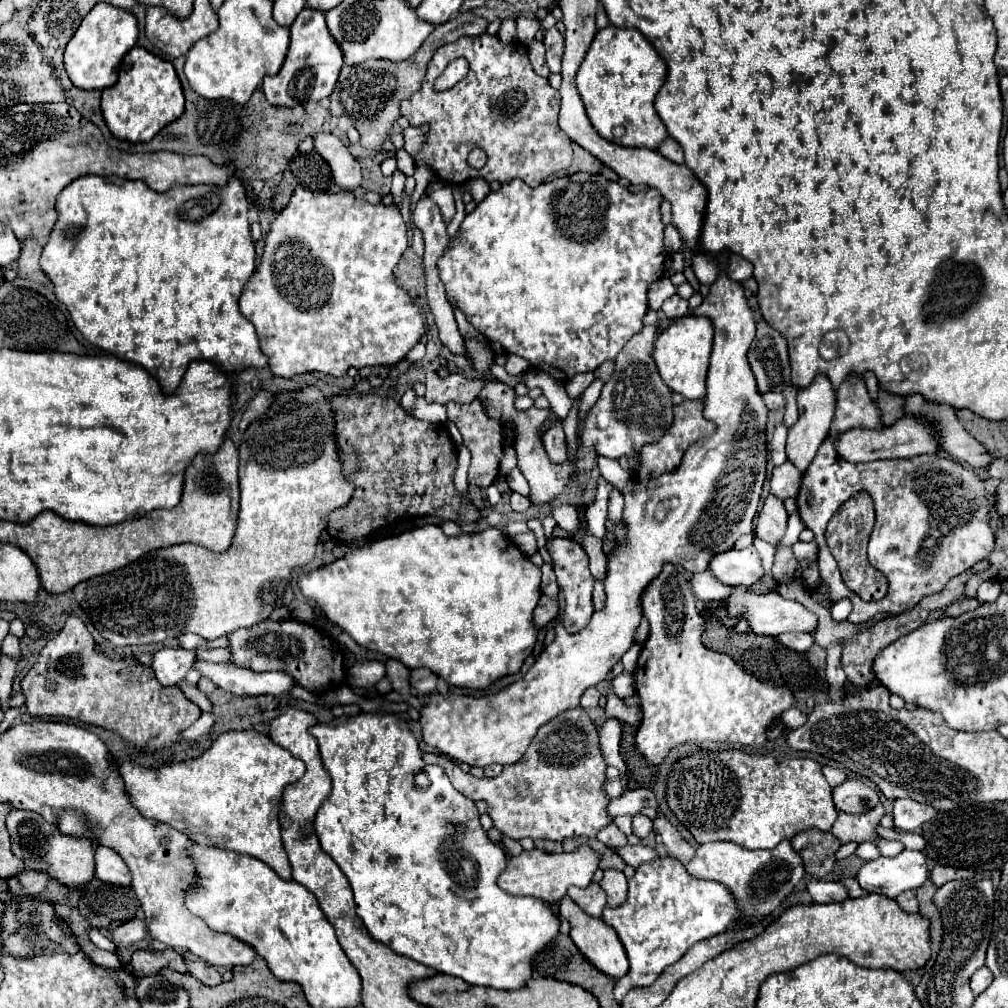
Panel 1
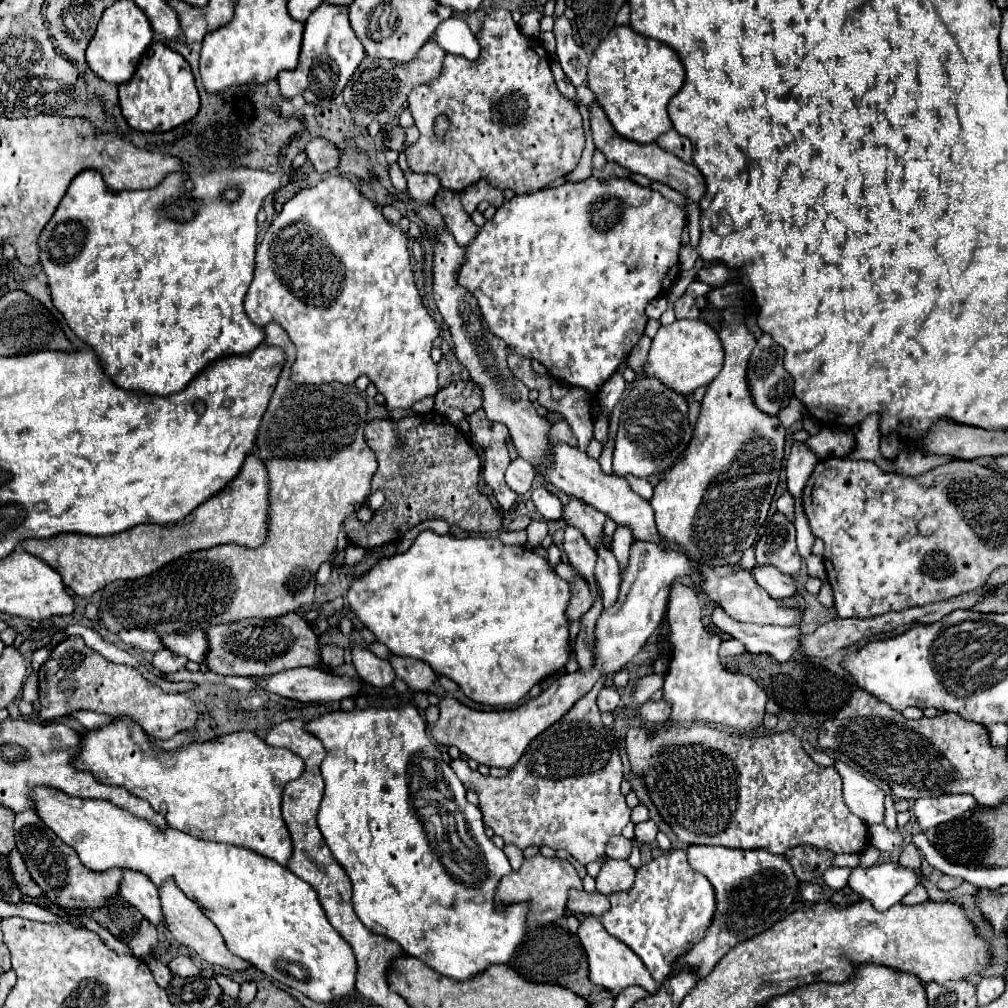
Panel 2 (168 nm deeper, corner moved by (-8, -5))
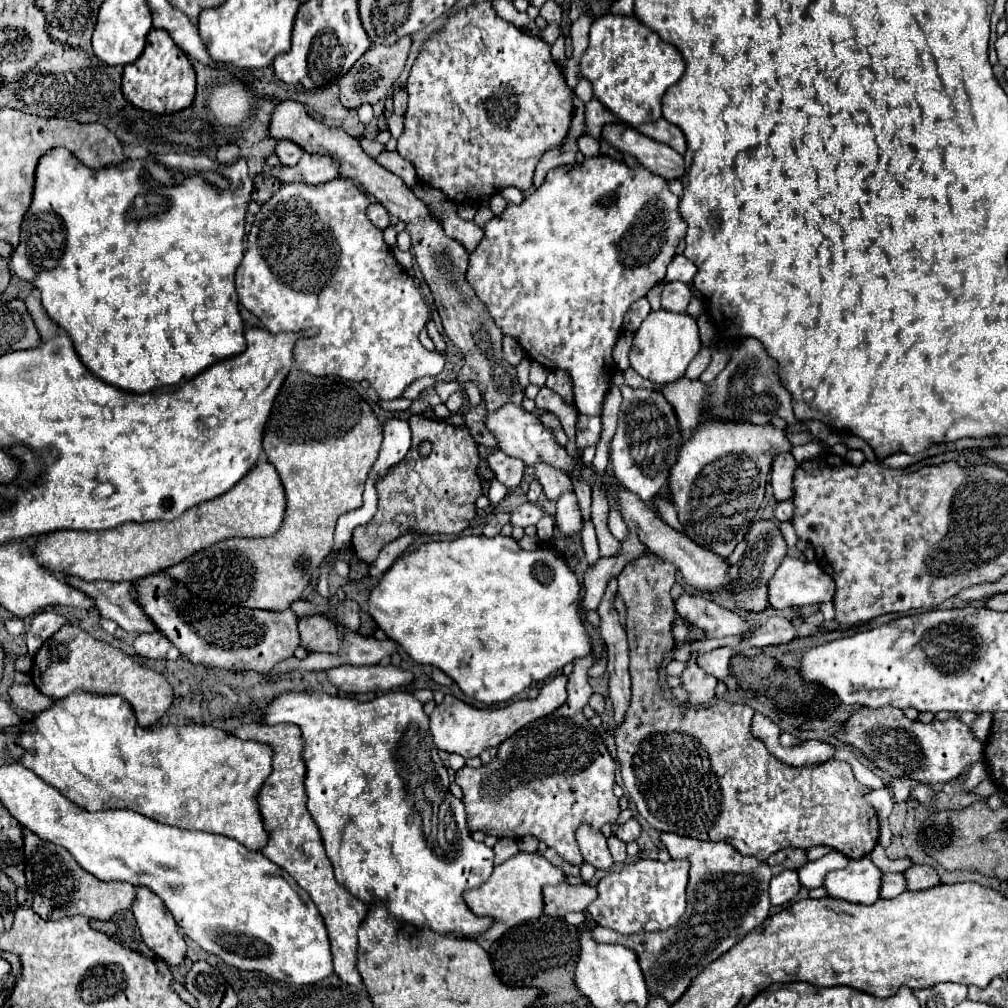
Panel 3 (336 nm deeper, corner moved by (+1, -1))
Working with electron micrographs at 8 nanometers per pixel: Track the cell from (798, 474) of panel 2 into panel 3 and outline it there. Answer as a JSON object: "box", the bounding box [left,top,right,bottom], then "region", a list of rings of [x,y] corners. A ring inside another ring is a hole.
{"box":[772,452,798,500],"region":[[[790,452],[778,454],[772,462],[772,488],[774,496],[778,500],[790,500],[792,498],[792,474],[796,470],[798,462]]]}

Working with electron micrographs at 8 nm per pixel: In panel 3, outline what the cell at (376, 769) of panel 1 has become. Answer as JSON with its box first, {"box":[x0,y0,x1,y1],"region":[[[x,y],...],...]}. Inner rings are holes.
{"box":[262,692,494,938],"region":[[[288,692],[282,694],[280,698],[276,698],[264,712],[262,722],[266,724],[278,724],[278,722],[294,722],[296,726],[300,726],[302,736],[304,736],[304,762],[306,762],[306,792],[308,792],[308,812],[312,814],[314,822],[320,828],[322,840],[324,840],[324,848],[326,854],[334,866],[334,874],[336,880],[356,898],[356,900],[364,900],[366,906],[372,904],[384,904],[388,914],[396,920],[396,924],[400,928],[406,930],[412,928],[416,932],[422,930],[432,930],[436,934],[454,934],[456,938],[472,938],[478,934],[484,934],[492,928],[494,918],[480,918],[476,914],[472,914],[472,910],[468,908],[468,904],[464,902],[464,892],[478,888],[482,882],[488,880],[488,876],[494,872],[494,850],[488,848],[484,842],[476,842],[470,836],[470,830],[466,826],[466,808],[462,800],[456,800],[450,792],[450,780],[448,780],[448,772],[444,762],[438,756],[438,748],[432,742],[430,730],[428,730],[428,716],[422,710],[422,704],[408,692],[388,692],[382,694],[370,702],[358,702],[354,698],[340,698],[340,696],[328,696],[328,694],[298,694],[298,692]]]}

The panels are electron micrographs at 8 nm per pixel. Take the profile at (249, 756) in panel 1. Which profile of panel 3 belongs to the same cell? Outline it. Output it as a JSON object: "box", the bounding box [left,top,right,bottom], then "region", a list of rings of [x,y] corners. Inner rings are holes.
{"box":[16,690,274,852],"region":[[[82,690],[64,700],[56,700],[48,710],[36,714],[32,722],[20,728],[16,742],[30,752],[22,758],[26,768],[34,770],[44,782],[58,788],[60,794],[90,812],[130,808],[168,826],[228,836],[252,852],[260,852],[268,844],[268,832],[264,830],[256,802],[256,792],[260,792],[260,786],[272,774],[274,750],[268,744],[240,740],[220,728],[200,724],[146,730],[138,726],[124,698],[96,696]]]}

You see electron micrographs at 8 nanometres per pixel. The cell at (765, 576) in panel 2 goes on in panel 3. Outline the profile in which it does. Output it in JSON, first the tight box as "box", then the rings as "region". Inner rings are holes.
{"box":[768,556,834,608],"region":[[[786,556],[768,580],[768,602],[774,608],[806,606],[832,600],[834,582],[816,562]]]}

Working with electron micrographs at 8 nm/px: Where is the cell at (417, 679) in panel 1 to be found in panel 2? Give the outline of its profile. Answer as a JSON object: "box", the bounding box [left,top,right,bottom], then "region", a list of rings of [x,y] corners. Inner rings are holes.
{"box":[389,654,435,690],"region":[[[391,654],[389,662],[391,662],[397,678],[405,680],[407,686],[413,690],[427,690],[435,680],[435,672],[431,670],[431,666],[427,666],[421,660]]]}

